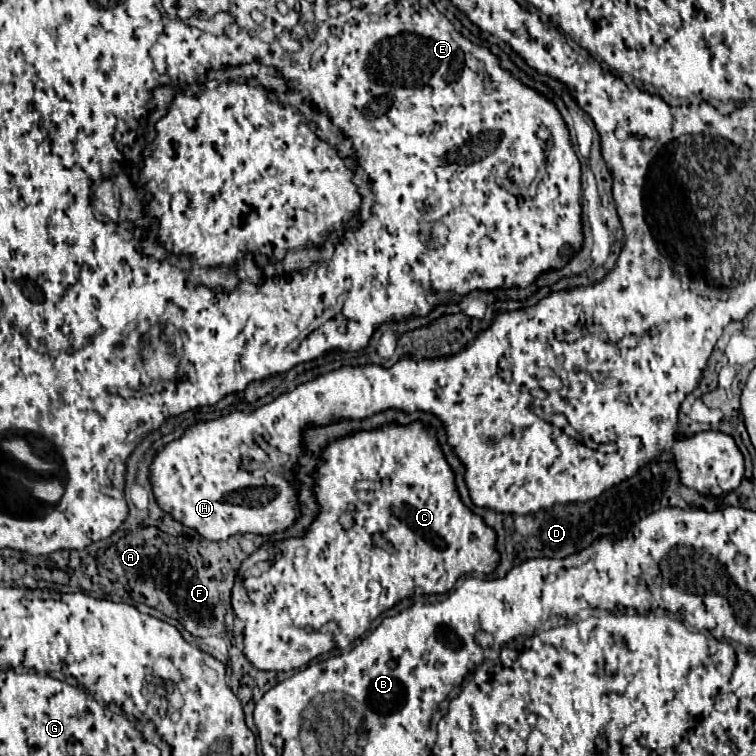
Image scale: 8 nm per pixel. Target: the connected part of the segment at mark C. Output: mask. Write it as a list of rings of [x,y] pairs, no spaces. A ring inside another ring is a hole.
[[[415,422],[409,426],[385,426],[385,428],[377,428],[373,432],[359,432],[341,440],[335,440],[329,444],[329,448],[325,450],[325,464],[319,468],[317,472],[317,500],[321,502],[321,514],[319,518],[313,522],[311,530],[303,536],[303,538],[291,538],[291,550],[269,550],[269,548],[261,548],[255,554],[251,554],[243,564],[241,564],[241,574],[235,580],[235,588],[231,592],[231,602],[233,602],[233,612],[237,618],[241,618],[245,622],[245,656],[249,658],[249,662],[257,668],[257,670],[273,670],[273,672],[291,672],[297,670],[301,666],[307,666],[313,658],[329,652],[331,648],[349,648],[353,644],[353,640],[357,640],[363,632],[367,632],[369,624],[385,610],[389,610],[391,606],[395,606],[401,598],[411,596],[417,588],[421,588],[425,594],[443,594],[455,588],[455,582],[461,574],[465,572],[481,572],[481,574],[491,574],[499,554],[495,550],[495,532],[477,516],[473,514],[469,508],[463,506],[459,494],[455,492],[455,480],[453,480],[453,470],[447,466],[439,444],[435,442],[435,436],[429,428],[425,428],[423,424]],[[349,518],[353,520],[349,526],[343,524],[343,520]],[[329,622],[337,622],[339,632],[337,634],[321,634],[321,632],[313,632],[307,634],[303,632],[303,626],[311,626],[315,630],[319,630],[321,626],[329,624]]]

